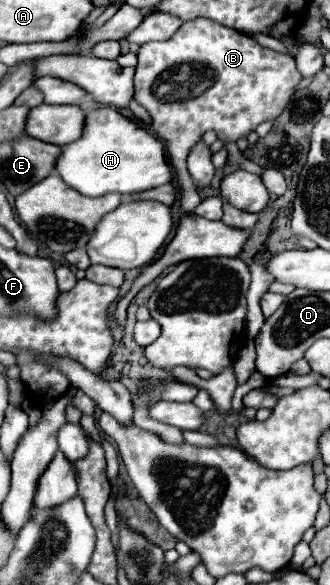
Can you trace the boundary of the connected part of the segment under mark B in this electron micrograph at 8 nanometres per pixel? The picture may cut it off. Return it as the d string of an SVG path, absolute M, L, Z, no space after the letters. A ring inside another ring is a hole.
M210 18L184 22L170 40L142 44L136 56L138 56L138 64L134 74L134 100L150 112L154 120L152 130L158 134L162 142L166 142L170 166L180 193L181 211L193 212L201 202L201 197L187 170L186 156L190 148L208 130L216 130L218 140L228 144L248 136L252 130L256 130L258 124L276 120L290 102L292 94L296 92L298 86L296 62L290 54L278 54L270 48L264 48L252 36L240 34Z

